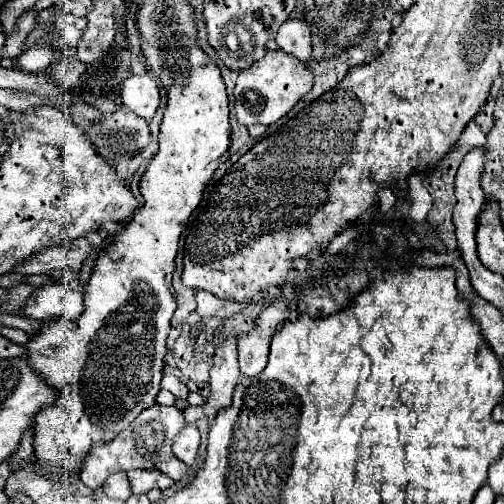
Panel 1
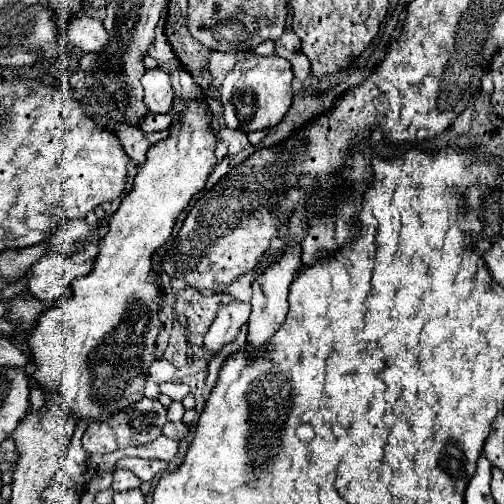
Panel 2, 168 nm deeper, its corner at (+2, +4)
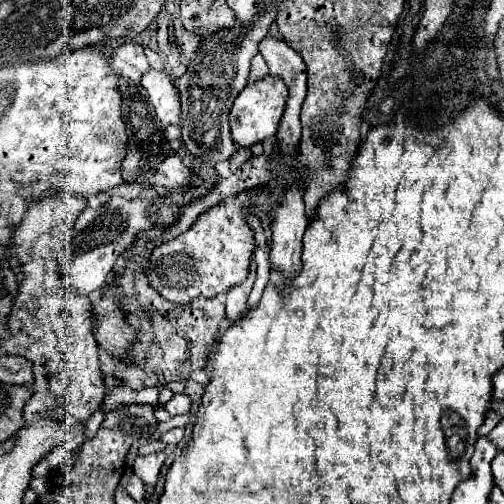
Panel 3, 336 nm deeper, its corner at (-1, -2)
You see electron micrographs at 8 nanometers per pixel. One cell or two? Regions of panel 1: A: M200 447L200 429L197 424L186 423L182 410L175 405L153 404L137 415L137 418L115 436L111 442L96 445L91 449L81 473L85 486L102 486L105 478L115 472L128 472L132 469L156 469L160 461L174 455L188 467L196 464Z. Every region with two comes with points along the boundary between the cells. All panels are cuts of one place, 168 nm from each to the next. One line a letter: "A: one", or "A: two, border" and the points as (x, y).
A: two, border (186, 423), (173, 439), (171, 445), (173, 454)

